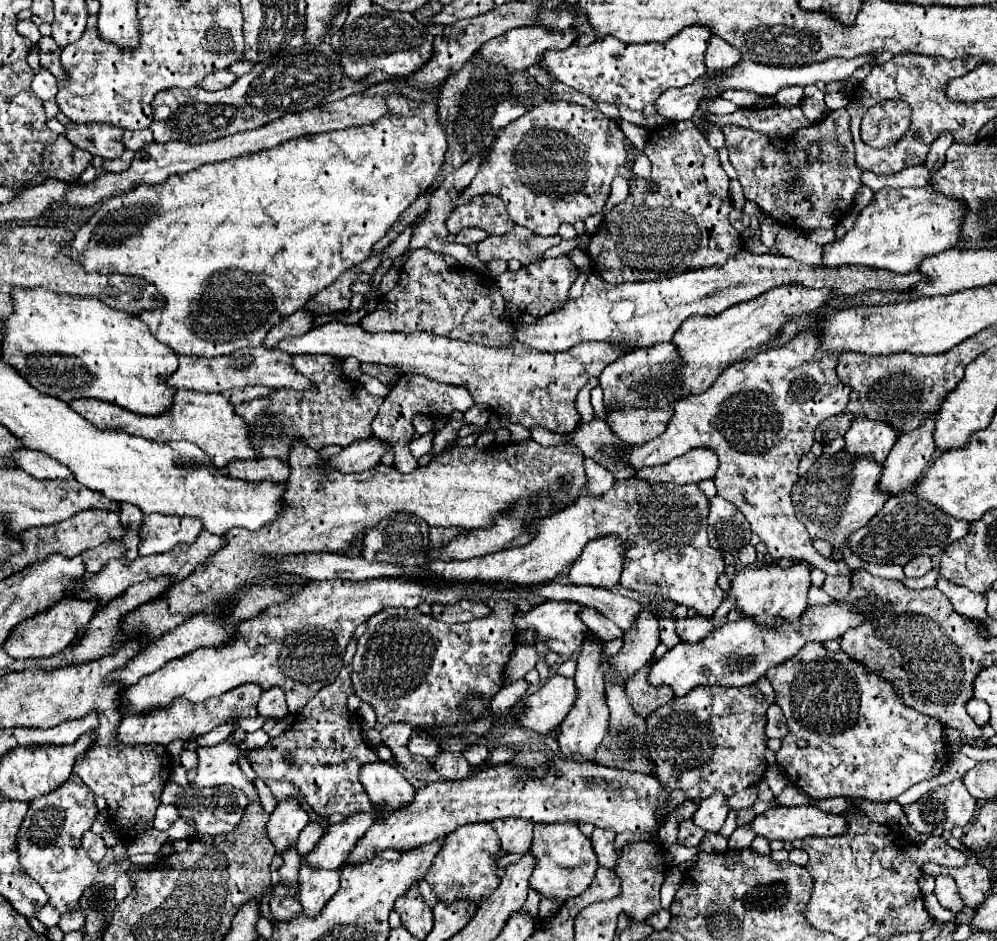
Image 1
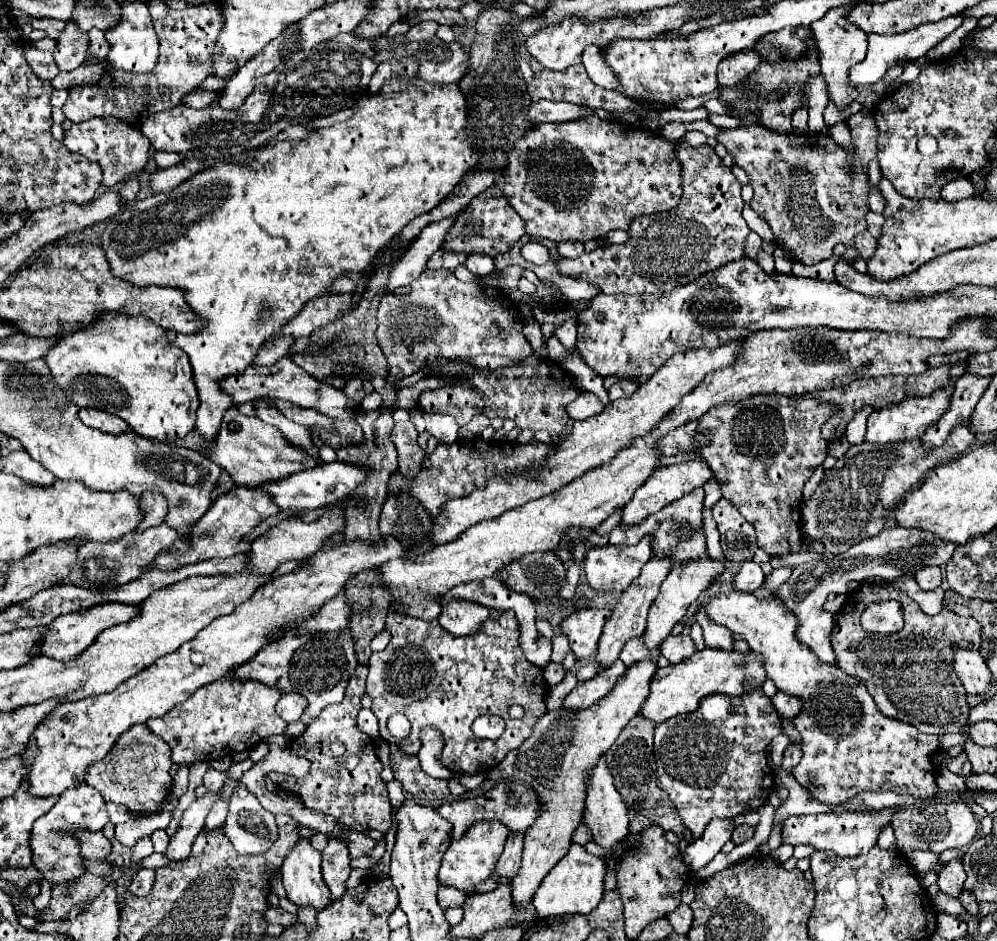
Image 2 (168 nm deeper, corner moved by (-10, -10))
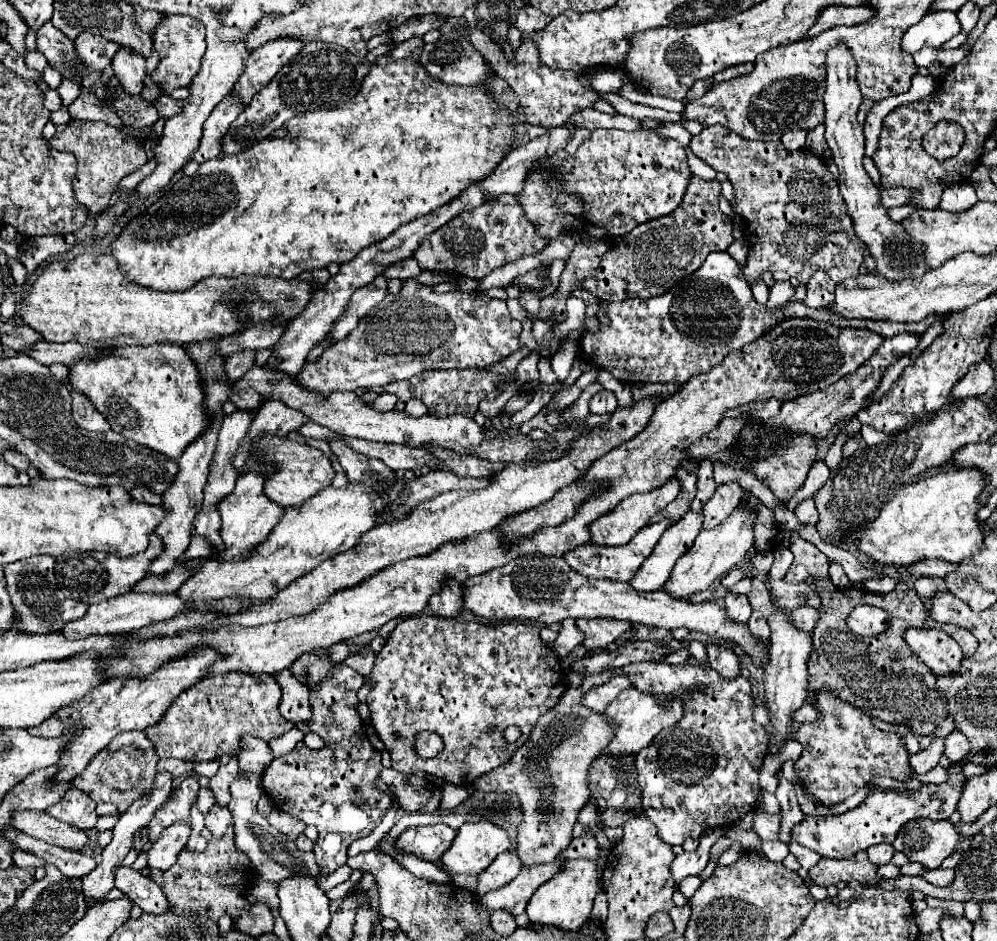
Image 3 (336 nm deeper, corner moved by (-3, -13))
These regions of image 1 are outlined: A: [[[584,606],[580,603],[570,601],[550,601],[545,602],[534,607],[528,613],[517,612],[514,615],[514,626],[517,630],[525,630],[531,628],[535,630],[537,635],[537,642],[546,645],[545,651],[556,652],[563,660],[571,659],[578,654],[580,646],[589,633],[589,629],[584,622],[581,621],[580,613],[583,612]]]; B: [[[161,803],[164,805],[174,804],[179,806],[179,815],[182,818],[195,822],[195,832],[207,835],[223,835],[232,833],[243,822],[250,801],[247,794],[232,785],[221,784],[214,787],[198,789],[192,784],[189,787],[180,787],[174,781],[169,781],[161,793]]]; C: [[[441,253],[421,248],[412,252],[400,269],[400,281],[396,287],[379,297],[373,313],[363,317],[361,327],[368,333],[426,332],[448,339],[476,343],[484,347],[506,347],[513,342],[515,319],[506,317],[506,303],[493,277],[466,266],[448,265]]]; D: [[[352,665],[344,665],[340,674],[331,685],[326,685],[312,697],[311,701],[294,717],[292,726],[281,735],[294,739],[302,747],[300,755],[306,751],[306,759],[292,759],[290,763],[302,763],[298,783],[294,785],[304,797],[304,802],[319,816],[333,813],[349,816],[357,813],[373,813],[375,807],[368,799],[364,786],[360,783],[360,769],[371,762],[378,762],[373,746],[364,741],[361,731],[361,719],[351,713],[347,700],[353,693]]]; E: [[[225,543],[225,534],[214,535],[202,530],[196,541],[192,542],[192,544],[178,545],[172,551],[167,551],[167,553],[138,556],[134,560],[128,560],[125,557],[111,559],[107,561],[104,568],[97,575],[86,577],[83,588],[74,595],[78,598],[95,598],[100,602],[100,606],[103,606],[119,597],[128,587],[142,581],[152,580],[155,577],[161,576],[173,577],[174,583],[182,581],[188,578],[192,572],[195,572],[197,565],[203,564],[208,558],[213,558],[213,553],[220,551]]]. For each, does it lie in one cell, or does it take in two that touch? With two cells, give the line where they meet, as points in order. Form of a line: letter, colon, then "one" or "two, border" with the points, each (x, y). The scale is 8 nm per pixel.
A: one
B: one
C: one
D: one
E: one

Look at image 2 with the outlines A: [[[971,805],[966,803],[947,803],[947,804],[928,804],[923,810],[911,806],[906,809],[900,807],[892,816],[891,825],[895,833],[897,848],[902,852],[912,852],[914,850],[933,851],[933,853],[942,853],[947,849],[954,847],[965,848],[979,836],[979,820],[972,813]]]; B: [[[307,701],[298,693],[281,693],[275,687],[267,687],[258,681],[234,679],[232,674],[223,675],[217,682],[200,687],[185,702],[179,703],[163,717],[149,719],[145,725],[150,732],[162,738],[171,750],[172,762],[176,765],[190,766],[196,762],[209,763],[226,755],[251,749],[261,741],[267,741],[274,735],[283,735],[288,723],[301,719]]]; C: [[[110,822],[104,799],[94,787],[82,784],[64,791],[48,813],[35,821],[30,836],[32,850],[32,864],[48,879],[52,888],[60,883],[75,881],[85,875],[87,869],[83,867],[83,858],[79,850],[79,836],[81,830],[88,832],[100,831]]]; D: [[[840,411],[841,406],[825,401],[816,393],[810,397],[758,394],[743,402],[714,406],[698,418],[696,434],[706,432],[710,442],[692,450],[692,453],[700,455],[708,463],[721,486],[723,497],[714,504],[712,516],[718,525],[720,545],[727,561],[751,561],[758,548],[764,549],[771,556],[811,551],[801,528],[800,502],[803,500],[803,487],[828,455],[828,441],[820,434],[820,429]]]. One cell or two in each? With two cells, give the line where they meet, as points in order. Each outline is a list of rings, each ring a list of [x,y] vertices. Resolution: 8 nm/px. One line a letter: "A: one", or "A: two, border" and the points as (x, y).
A: one
B: two, border (283, 693), (275, 703), (274, 709), (287, 723)
C: one
D: two, border (723, 497), (753, 527), (755, 543), (759, 547)

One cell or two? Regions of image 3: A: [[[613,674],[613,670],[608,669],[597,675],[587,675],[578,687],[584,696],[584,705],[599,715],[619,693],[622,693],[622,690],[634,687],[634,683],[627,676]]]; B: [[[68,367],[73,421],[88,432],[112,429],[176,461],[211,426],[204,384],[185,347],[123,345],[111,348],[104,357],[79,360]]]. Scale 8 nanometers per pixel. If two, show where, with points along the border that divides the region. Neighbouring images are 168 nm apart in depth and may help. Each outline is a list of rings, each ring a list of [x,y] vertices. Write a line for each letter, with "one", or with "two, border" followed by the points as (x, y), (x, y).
A: two, border (613, 676), (601, 685), (591, 687), (584, 695)
B: two, border (70, 389), (82, 392), (111, 428)

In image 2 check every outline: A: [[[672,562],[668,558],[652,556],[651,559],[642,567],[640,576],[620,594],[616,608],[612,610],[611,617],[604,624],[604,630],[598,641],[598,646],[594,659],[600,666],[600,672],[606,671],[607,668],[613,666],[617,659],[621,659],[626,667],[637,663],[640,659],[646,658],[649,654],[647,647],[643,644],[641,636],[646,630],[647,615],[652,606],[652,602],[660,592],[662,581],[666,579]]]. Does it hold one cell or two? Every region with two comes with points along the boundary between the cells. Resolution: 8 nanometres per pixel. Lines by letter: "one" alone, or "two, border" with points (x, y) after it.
A: two, border (640, 638), (632, 637), (621, 648), (619, 657)

